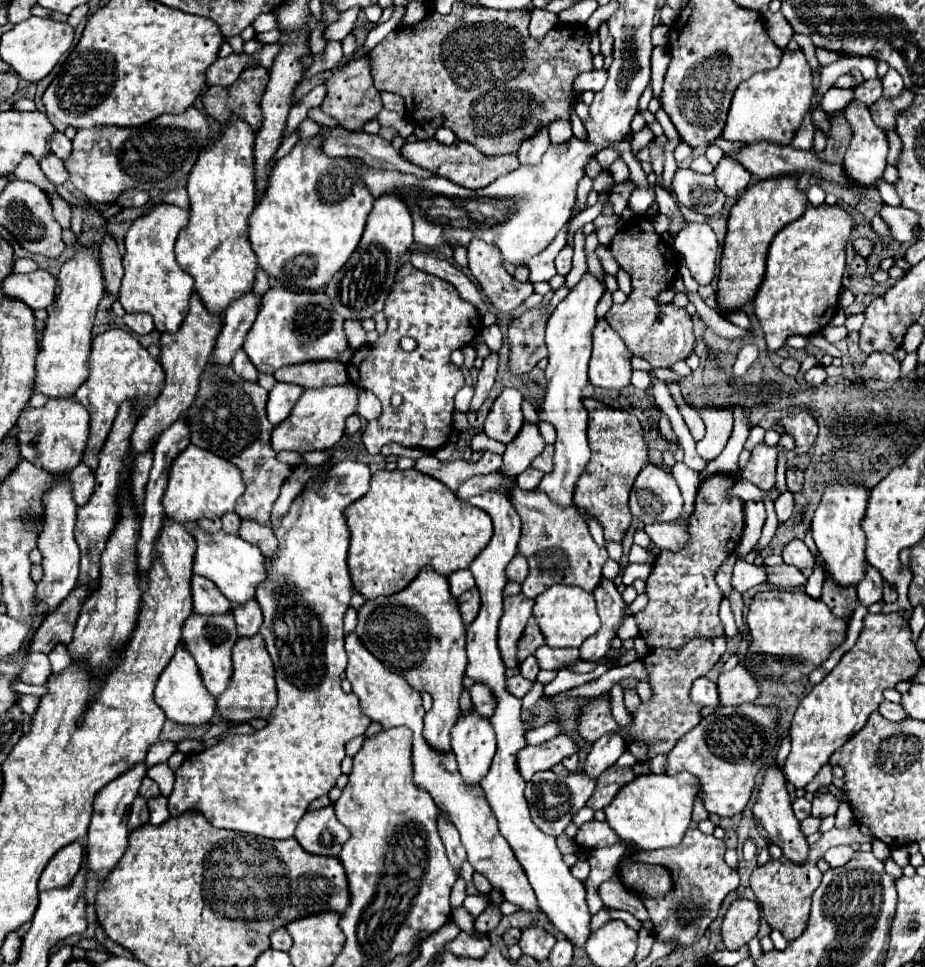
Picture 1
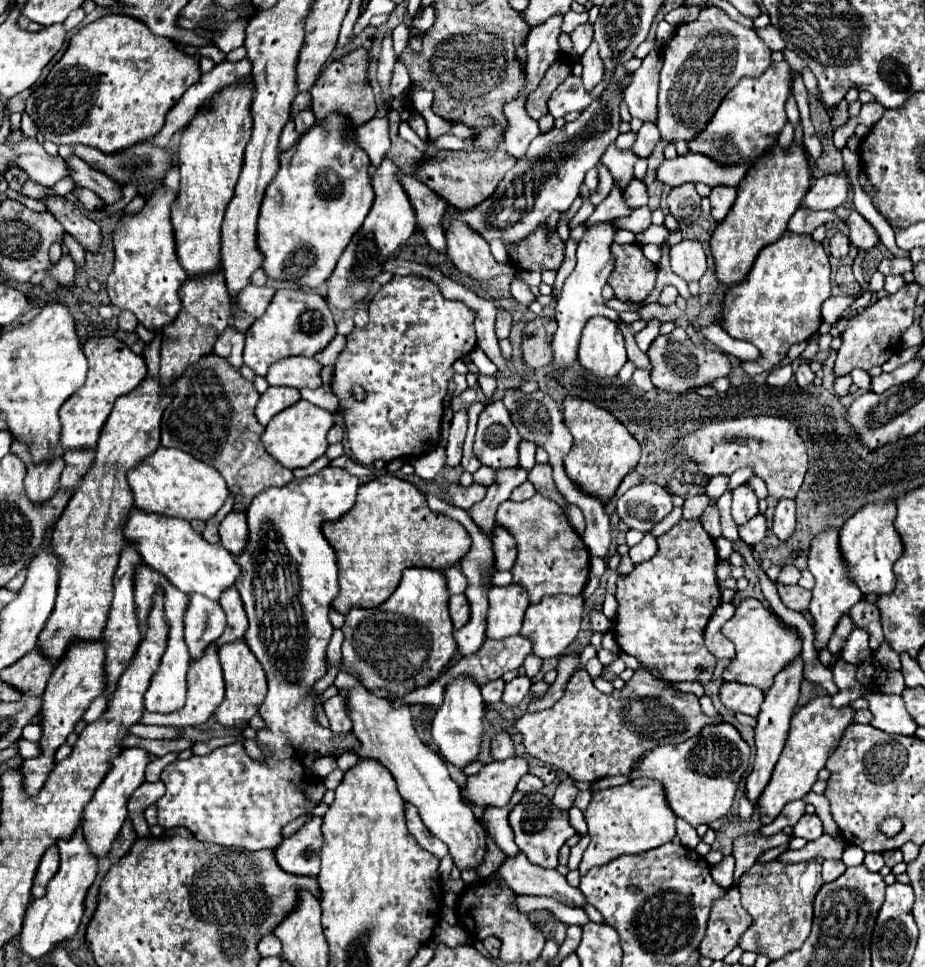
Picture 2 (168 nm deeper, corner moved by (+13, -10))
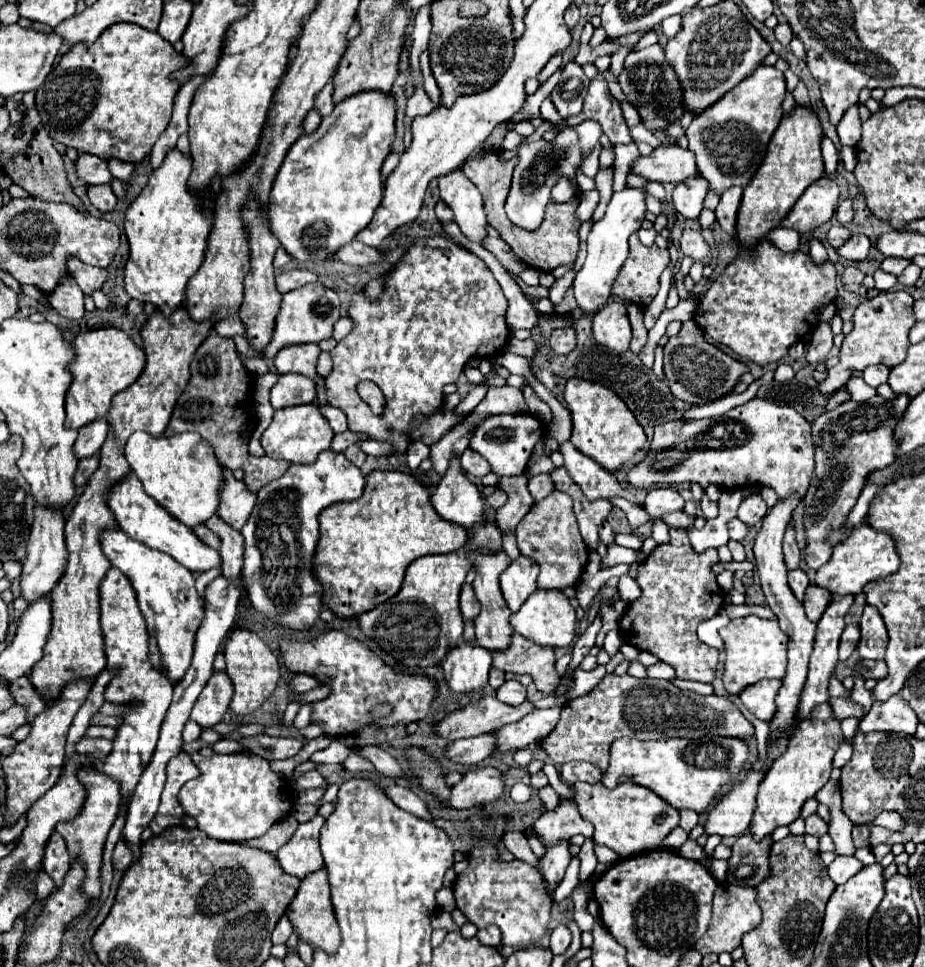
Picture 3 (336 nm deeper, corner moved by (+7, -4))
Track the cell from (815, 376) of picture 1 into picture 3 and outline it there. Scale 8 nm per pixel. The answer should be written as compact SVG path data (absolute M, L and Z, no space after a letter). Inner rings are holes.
M819 323L813 331L813 337L807 345L807 361L811 365L825 361L827 353L833 347L833 333L831 333L831 325L829 323Z

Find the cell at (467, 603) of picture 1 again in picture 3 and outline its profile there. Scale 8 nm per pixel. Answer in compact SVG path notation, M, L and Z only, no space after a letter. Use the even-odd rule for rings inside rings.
M463 585L461 589L461 613L465 619L475 619L481 611L481 605L479 605L479 599L475 597L475 591L471 585Z

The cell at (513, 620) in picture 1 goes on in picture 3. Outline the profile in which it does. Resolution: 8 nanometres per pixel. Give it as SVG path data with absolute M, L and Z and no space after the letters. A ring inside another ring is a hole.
M519 555L515 561L511 561L509 567L501 573L501 591L513 613L519 611L523 601L537 589L537 575L539 565L525 555Z

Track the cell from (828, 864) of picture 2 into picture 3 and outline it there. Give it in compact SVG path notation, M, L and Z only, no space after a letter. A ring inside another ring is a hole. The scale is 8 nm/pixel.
M837 857L831 865L829 865L829 877L835 885L843 885L845 881L849 881L853 875L857 875L863 869L863 863L857 861L855 857Z

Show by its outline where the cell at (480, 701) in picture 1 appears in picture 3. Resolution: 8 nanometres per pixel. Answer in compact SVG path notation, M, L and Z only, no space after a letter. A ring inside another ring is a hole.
M605 675L603 681L583 697L577 697L563 707L561 719L553 733L537 745L536 750L524 748L514 753L517 765L529 765L541 751L553 763L563 765L569 761L589 761L607 771L609 747L619 737L635 739L661 739L661 737L737 737L749 739L755 735L755 727L741 715L731 703L715 697L703 697L691 691L681 691L673 683L663 679L635 679L631 675Z

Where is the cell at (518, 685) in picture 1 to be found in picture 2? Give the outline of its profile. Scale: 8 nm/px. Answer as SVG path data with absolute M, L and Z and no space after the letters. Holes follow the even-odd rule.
M497 679L493 683L487 683L485 687L481 687L481 693L483 693L483 701L493 705L493 703L499 703L501 697L503 697L503 679Z

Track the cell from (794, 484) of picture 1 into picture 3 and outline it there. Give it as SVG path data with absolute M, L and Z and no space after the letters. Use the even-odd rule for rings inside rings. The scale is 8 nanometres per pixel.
M789 525L787 531L785 531L785 539L783 539L783 559L785 559L785 567L789 571L793 571L793 569L799 567L801 551L799 551L799 547L795 543L795 529L793 529L793 525Z

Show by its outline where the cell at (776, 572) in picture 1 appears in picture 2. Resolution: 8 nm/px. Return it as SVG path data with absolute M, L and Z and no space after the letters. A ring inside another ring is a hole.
M777 583L777 591L781 601L795 611L805 611L809 607L809 599L811 599L811 591L799 587L799 585L783 585Z

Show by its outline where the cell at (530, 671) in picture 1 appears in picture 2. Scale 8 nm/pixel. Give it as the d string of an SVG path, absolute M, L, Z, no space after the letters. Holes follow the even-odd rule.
M515 677L509 683L505 683L505 691L503 691L503 703L517 707L529 693L531 687L531 679L529 677Z

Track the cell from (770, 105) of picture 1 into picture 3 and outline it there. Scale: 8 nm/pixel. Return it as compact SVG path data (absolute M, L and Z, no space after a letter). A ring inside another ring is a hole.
M759 65L747 79L693 119L693 123L687 127L689 149L697 157L697 173L707 179L709 191L721 195L733 185L749 185L767 153L769 139L783 117L783 97L783 73L775 67Z

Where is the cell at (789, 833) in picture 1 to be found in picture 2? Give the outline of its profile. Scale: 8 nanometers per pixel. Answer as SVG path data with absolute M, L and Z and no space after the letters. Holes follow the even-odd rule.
M797 659L795 663L789 663L789 667L785 667L785 671L781 671L781 675L777 675L773 687L765 693L765 701L761 705L761 711L757 715L757 727L755 727L755 745L757 745L757 755L755 755L755 765L753 771L747 779L747 799L751 805L757 805L763 789L767 787L769 779L771 779L771 771L783 751L785 739L787 739L787 731L789 731L789 721L793 715L793 709L797 705L799 699L799 685L803 679L803 661Z

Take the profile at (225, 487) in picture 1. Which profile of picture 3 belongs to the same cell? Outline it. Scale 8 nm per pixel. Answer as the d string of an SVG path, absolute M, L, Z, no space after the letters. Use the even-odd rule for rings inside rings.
M135 431L125 445L125 457L141 479L145 491L187 527L205 523L213 513L217 513L219 485L223 477L221 463L211 445L207 445L207 441L197 433L153 437L145 431Z

